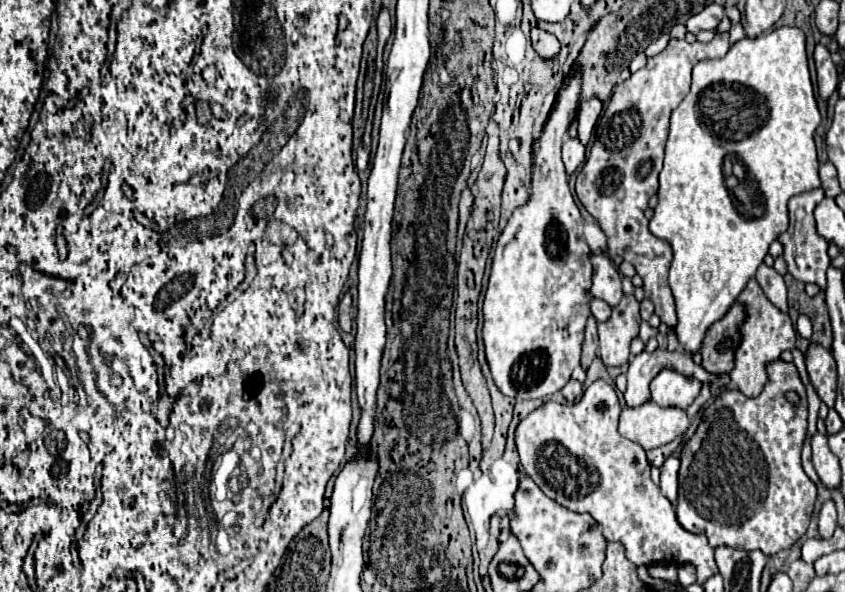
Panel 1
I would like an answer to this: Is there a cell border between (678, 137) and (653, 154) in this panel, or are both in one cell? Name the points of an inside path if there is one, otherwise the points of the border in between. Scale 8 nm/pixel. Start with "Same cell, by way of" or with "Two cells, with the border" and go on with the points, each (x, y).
Two cells, with the border (656, 194), (659, 189), (658, 177), (664, 164), (664, 151), (670, 130), (670, 117), (673, 110), (689, 94), (691, 84)

